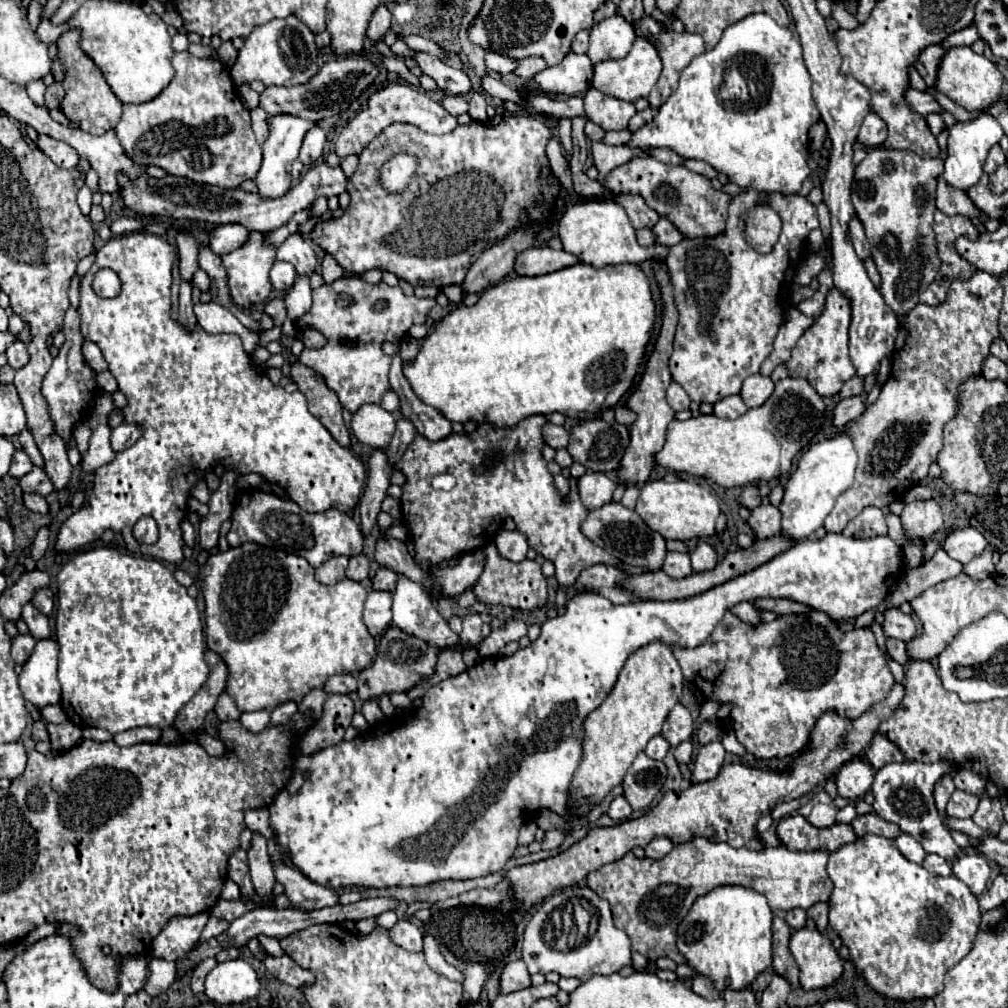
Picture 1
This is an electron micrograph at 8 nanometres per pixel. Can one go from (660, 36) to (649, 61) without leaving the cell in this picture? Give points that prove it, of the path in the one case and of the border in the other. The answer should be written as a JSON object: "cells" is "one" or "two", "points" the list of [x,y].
{"cells":"two","points":[[639,36],[645,37],[655,45],[662,62],[660,78],[655,86],[653,86],[647,99]]}

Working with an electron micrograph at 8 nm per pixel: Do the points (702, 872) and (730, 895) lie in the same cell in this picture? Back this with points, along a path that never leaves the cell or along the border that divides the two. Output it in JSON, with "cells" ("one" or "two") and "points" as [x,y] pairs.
{"cells":"two","points":[[695,902],[699,896],[703,896],[703,894],[710,892],[717,886],[744,886],[758,892]]}

